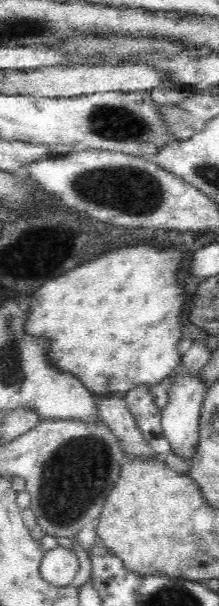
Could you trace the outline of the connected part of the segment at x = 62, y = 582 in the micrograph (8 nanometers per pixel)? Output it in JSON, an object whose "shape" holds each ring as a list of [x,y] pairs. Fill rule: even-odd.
{"shape":[[[59,546],[43,554],[40,575],[52,587],[67,588],[71,586],[79,566],[78,556]]]}

